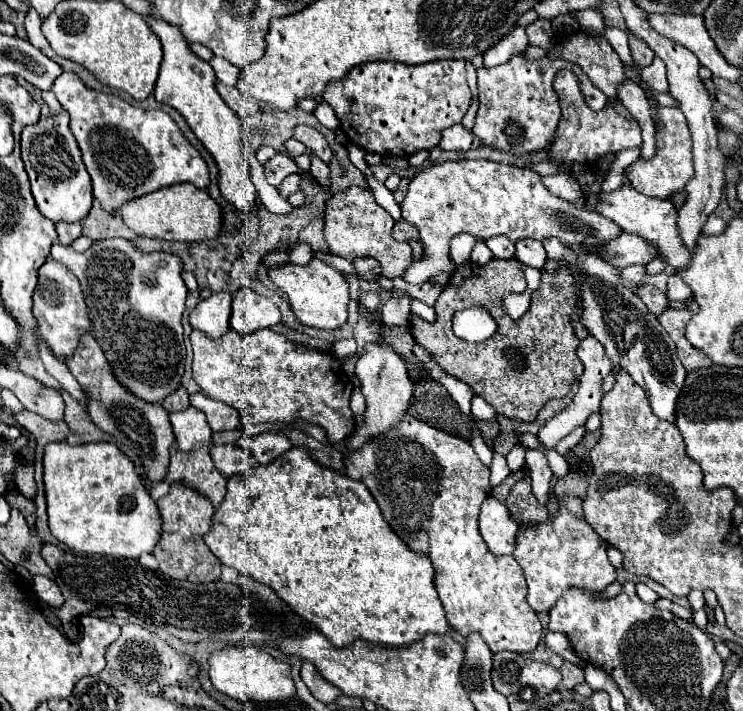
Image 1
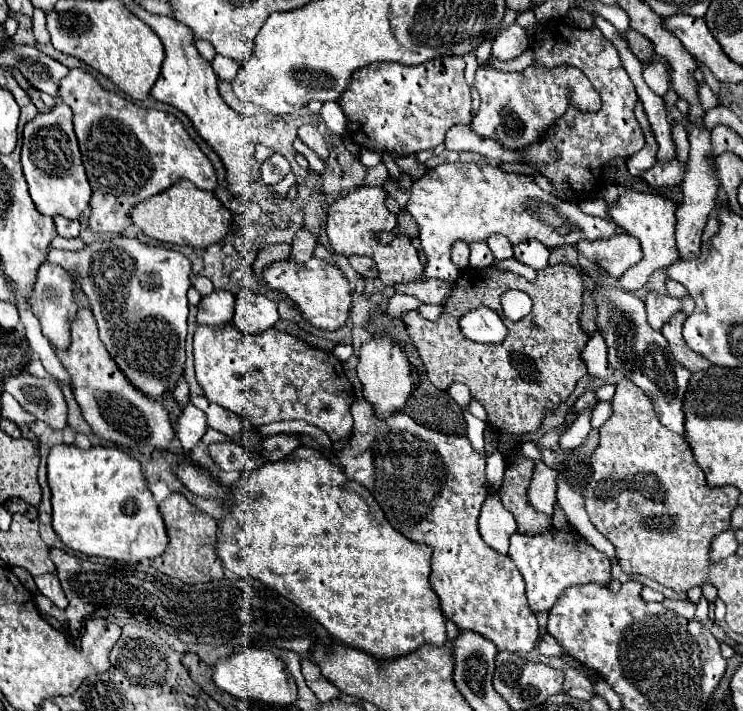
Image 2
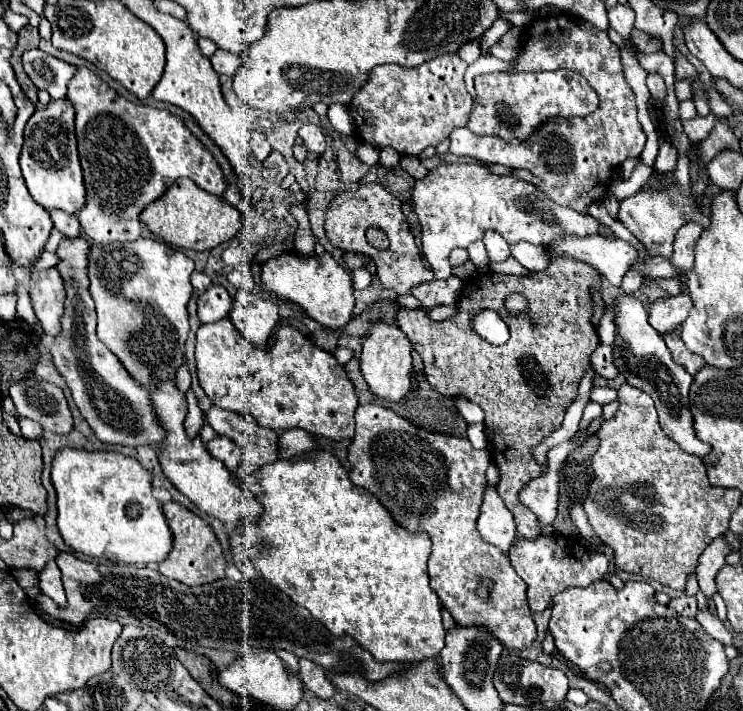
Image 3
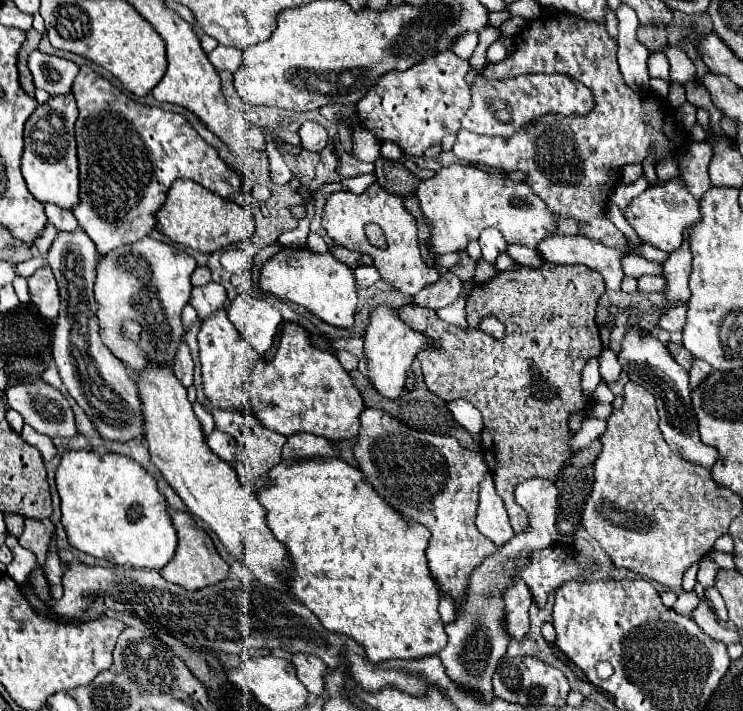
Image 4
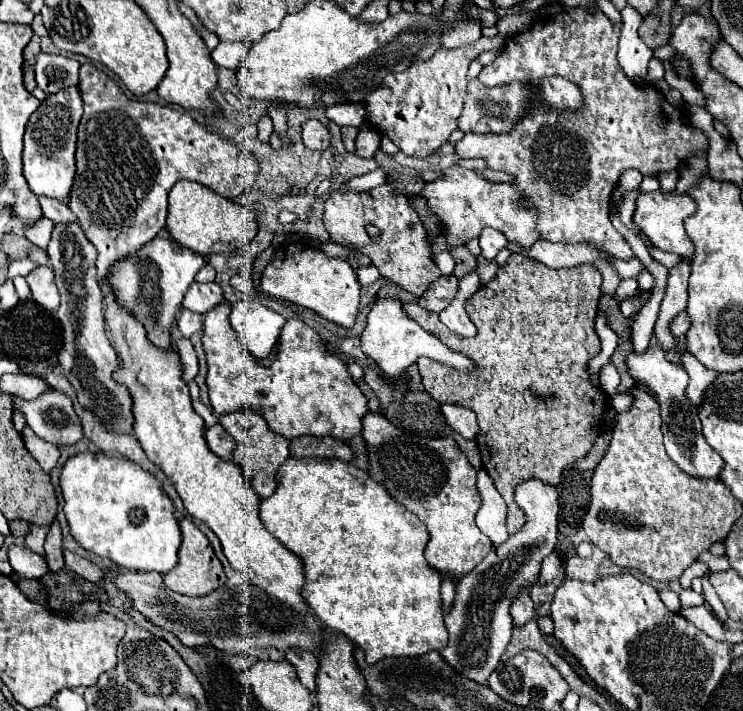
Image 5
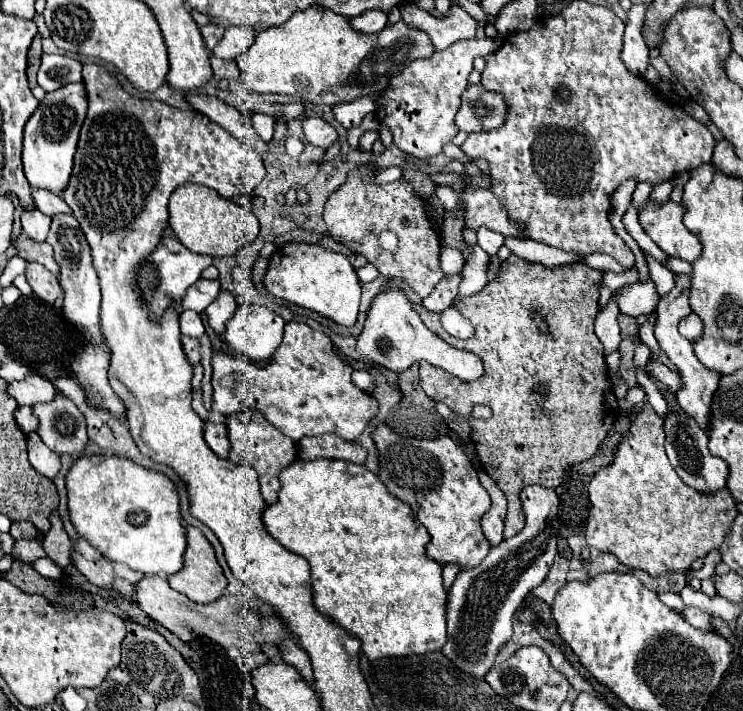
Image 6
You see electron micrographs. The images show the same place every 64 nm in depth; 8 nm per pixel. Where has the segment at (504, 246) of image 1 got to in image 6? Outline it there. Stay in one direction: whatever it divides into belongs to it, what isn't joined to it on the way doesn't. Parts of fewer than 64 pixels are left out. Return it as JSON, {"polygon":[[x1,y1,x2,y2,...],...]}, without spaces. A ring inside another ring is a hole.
{"polygon":[[484,226,476,230,476,236,478,236,478,246,480,246,486,254,490,254,490,256,494,256,494,254,498,252,498,248,504,244,504,236,502,236,502,234,492,232,492,230,484,228]]}

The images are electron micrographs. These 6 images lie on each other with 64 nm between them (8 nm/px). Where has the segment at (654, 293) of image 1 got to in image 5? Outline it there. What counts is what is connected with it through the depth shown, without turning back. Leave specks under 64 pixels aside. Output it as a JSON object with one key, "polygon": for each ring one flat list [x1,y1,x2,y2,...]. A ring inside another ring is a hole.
{"polygon":[[682,312,680,316,676,316,676,324,672,324,672,332,676,332,676,336,682,336,684,338,688,334,690,326,692,326,690,316,686,312]]}

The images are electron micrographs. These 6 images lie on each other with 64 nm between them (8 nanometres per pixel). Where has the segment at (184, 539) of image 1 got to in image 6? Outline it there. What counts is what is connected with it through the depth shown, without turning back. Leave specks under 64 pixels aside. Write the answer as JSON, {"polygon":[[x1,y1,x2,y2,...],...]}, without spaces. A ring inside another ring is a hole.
{"polygon":[[186,526,186,534,188,548,184,568,178,574,168,576,168,584,176,592,186,594,190,600,196,600,200,604,214,602,226,594,228,586,222,566,216,560,212,544,198,528]]}

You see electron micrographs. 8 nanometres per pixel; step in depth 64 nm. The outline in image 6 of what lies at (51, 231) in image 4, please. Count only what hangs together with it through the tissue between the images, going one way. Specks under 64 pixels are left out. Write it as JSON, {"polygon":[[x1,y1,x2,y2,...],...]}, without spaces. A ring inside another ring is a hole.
{"polygon":[[30,208,22,214,22,228,32,240,44,242,48,228,50,228,50,216,40,214,38,208]]}

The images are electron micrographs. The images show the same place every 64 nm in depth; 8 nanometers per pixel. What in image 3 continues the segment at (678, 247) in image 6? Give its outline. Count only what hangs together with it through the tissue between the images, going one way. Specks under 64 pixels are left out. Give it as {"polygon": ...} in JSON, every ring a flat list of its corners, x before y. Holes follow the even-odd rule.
{"polygon":[[678,120,668,122,668,132,678,150,678,168,674,172,674,182,666,190,642,190,642,192,622,200,620,210,618,210,618,220,646,246,646,250,648,250,646,258,652,258,652,256,668,258,672,254,672,244,674,244,676,232,682,224,696,222,701,223,704,228,710,225,709,217,696,208,691,194,690,160,688,160,690,140,684,134,682,124]]}

